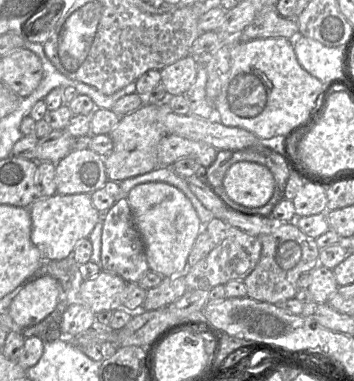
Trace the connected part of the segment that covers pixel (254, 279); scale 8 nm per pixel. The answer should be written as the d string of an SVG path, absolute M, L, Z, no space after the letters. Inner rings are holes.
M295 222L284 223L257 238L261 243L261 255L253 271L243 280L247 297L274 305L295 298L299 277L318 265L320 250L315 239L305 235Z

